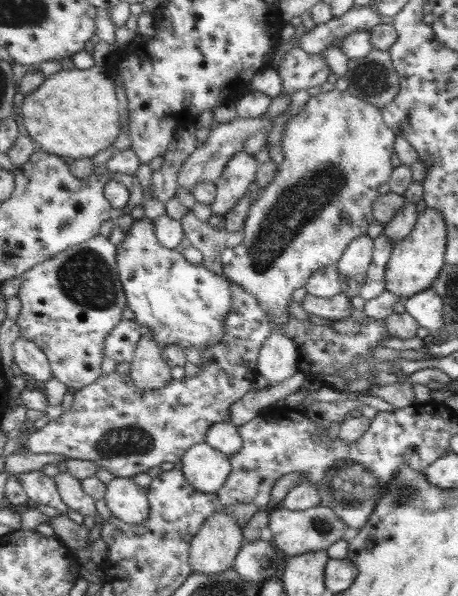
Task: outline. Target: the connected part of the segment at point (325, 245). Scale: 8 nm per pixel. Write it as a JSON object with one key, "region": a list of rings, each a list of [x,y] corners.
{"region":[[[347,90],[309,92],[302,109],[286,120],[280,138],[283,160],[277,164],[271,182],[257,193],[250,204],[243,231],[245,241],[221,254],[224,275],[253,296],[273,324],[256,361],[257,373],[267,380],[267,386],[275,386],[297,372],[299,350],[288,336],[284,336],[289,320],[287,305],[291,302],[293,291],[303,288],[309,276],[319,268],[335,265],[347,244],[353,238],[366,235],[368,224],[374,222],[371,203],[378,195],[375,188],[385,184],[391,174],[393,167],[389,156],[394,152],[394,137],[393,131],[383,122],[379,108]]]}

